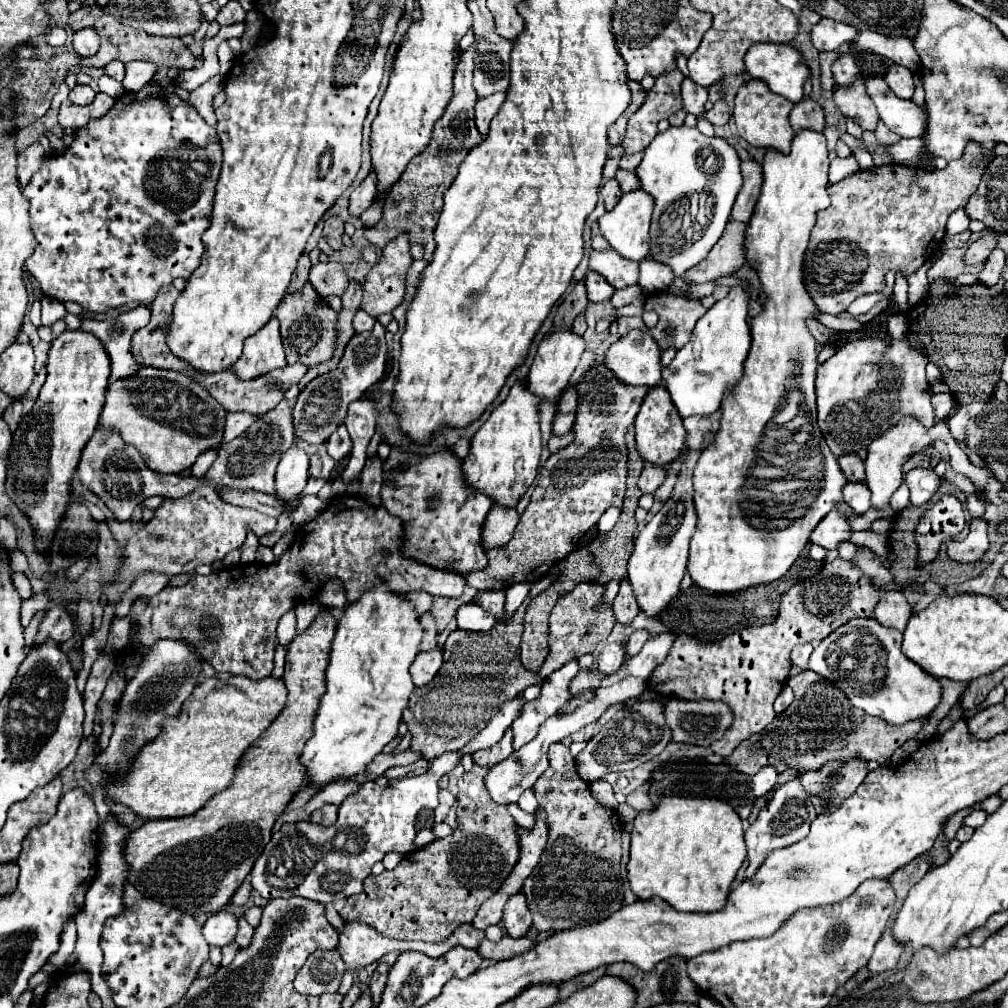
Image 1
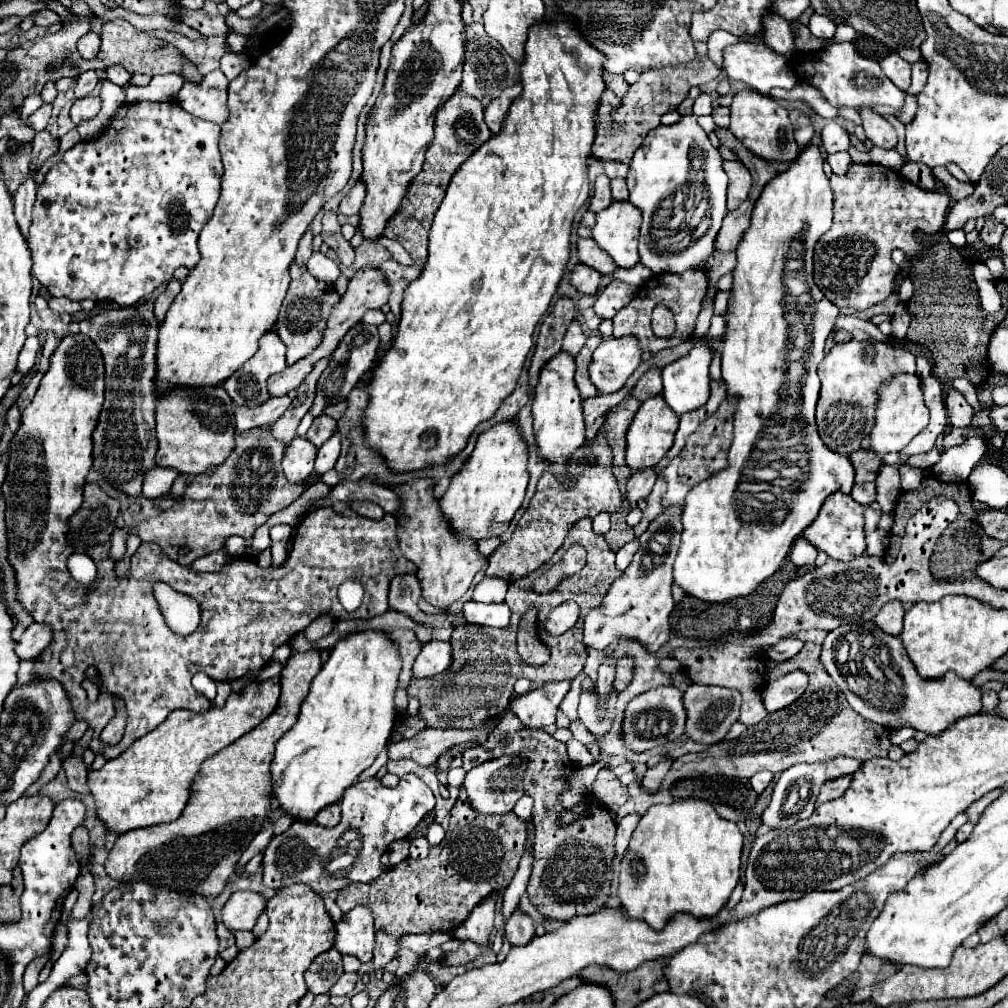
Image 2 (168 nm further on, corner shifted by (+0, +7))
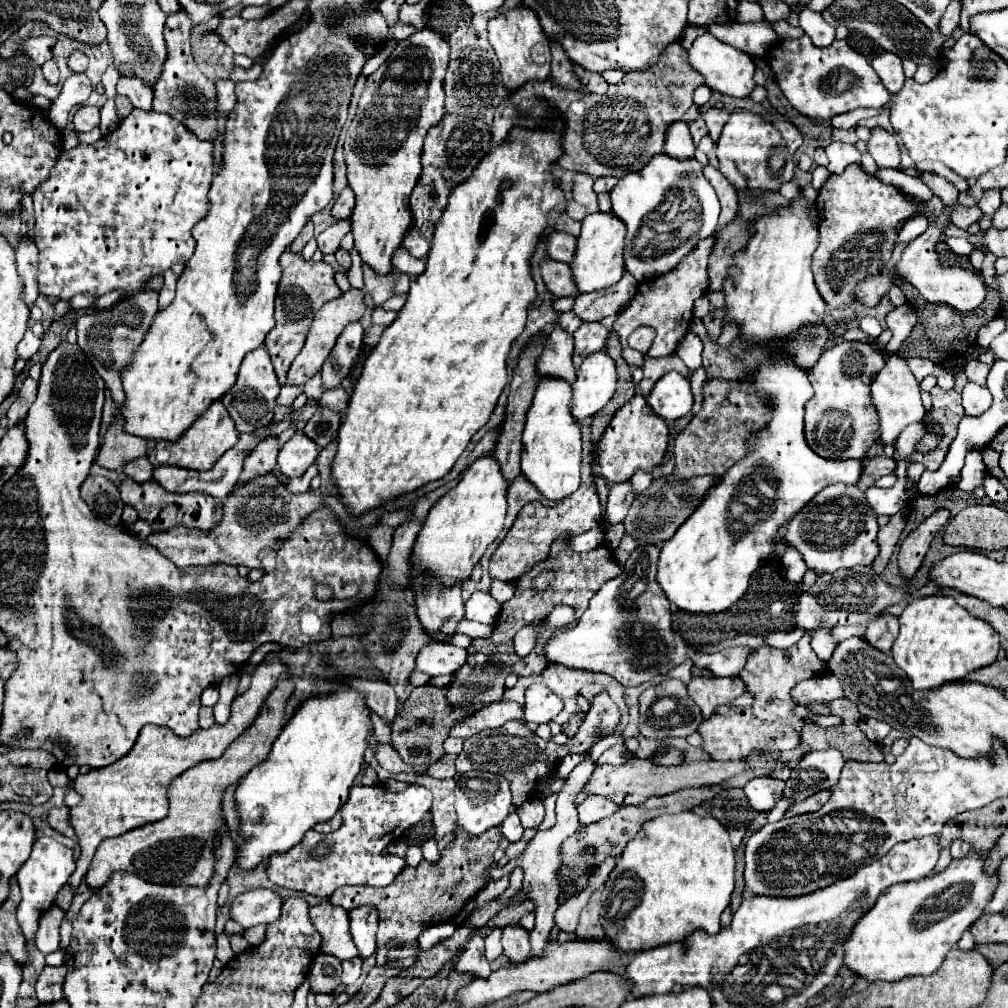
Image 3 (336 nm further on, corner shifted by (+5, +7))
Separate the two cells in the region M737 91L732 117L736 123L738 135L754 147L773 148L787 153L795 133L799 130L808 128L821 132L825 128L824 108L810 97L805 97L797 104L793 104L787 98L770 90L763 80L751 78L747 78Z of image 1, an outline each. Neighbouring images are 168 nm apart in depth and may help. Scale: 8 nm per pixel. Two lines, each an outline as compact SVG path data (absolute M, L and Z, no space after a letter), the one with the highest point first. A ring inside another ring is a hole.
M747 78L737 91L732 117L738 135L754 147L773 148L787 153L795 135L789 123L789 114L794 104L770 90L763 80Z
M805 97L794 104L789 114L789 123L794 133L806 128L821 132L826 124L824 108L816 100Z

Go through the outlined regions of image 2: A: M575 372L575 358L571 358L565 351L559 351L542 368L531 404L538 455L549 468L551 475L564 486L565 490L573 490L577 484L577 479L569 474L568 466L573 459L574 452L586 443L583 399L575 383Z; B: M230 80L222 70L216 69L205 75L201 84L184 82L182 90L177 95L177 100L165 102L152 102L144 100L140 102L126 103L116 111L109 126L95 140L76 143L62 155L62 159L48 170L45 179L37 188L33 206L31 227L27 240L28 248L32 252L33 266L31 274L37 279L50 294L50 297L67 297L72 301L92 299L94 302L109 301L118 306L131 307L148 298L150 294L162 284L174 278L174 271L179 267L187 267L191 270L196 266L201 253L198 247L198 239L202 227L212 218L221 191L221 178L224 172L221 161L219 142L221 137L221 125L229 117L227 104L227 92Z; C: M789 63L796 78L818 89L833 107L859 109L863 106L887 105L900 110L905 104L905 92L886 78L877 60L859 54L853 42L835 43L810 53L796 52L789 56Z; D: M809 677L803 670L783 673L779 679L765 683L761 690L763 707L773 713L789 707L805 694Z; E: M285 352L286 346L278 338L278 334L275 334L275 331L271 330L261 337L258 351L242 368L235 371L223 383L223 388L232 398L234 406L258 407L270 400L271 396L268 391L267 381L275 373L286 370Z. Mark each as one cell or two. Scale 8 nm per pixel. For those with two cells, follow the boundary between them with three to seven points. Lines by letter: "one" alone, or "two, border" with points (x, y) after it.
A: one
B: two, border (177, 100), (180, 105), (192, 114), (217, 123), (220, 126)
C: one
D: one
E: one

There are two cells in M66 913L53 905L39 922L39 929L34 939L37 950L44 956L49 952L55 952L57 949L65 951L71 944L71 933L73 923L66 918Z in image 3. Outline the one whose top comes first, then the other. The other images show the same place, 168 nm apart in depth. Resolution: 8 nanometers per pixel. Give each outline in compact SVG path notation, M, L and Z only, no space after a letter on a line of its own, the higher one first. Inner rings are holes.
M53 905L53 907L41 917L34 944L36 949L44 956L47 956L49 952L55 952L59 949L59 927L65 915L66 913L61 910L60 907Z
M66 916L61 920L61 925L60 925L60 934L59 934L59 949L62 951L65 951L67 947L71 944L71 933L72 933L72 928L73 928L73 923L71 920L67 919Z

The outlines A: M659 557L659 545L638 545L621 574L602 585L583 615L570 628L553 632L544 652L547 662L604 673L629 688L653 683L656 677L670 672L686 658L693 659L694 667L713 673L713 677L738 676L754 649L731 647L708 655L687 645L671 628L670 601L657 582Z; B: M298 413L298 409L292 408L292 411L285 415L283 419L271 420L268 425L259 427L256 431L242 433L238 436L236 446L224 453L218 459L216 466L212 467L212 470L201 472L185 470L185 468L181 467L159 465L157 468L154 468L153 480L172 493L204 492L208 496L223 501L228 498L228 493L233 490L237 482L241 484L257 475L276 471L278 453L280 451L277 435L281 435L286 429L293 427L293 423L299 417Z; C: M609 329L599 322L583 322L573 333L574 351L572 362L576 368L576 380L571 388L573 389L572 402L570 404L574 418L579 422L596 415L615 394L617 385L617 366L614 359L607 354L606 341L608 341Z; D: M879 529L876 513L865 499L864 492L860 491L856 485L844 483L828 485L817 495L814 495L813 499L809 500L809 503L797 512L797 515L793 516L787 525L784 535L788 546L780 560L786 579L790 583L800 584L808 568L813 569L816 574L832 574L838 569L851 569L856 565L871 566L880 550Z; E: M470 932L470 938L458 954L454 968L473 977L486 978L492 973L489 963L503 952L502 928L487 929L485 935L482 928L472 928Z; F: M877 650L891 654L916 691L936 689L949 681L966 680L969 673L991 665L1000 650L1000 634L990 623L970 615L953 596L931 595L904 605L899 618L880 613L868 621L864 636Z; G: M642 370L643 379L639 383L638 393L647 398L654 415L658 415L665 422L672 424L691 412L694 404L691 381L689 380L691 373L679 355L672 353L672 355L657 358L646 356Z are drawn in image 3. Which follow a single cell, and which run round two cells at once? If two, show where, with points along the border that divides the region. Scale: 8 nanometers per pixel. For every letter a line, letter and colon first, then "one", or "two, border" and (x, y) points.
A: one
B: two, border (276, 436), (267, 436), (246, 457), (238, 476), (238, 481)
C: two, border (605, 348), (600, 348), (589, 354), (577, 369)
D: two, border (788, 545), (790, 544), (800, 554), (807, 568)
E: two, border (485, 935), (484, 955), (490, 961)
F: two, border (899, 618), (898, 634), (890, 646), (890, 653)
G: two, border (688, 376), (676, 370), (665, 372), (654, 383), (647, 397)

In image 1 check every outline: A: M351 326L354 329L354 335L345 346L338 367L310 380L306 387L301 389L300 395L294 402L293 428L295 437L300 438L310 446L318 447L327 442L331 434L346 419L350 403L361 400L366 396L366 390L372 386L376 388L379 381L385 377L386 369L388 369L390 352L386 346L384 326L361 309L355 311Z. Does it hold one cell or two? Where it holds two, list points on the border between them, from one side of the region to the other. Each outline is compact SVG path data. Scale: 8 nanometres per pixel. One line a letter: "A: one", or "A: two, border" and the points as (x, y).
A: two, border (375, 319), (370, 330), (354, 333)

